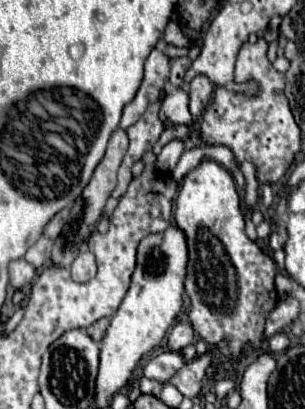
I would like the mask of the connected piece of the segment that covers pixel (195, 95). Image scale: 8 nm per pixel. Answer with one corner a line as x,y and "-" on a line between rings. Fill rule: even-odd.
196,75
190,81
190,113
198,121
202,111
206,109
210,97
214,93
214,85
206,75

